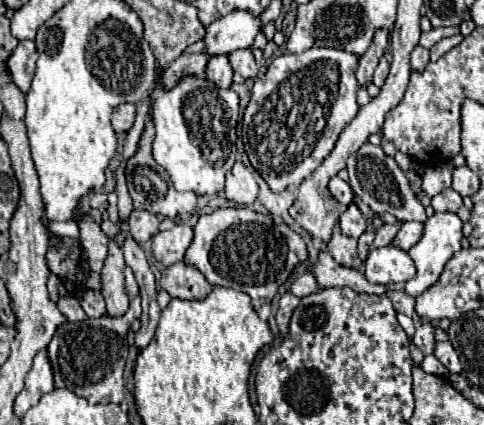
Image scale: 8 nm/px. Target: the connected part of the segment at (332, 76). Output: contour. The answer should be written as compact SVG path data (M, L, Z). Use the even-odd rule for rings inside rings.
M310 48L300 54L284 54L274 58L264 78L254 82L252 98L242 120L242 136L252 166L262 174L272 192L282 192L290 184L302 184L332 152L340 132L358 112L356 66L358 56L352 52L338 48Z

